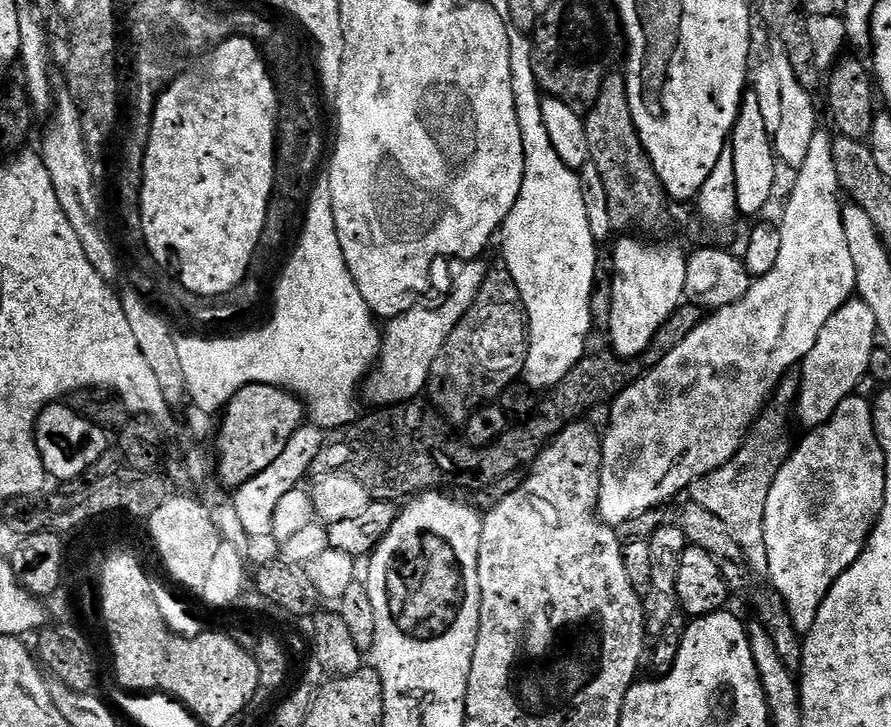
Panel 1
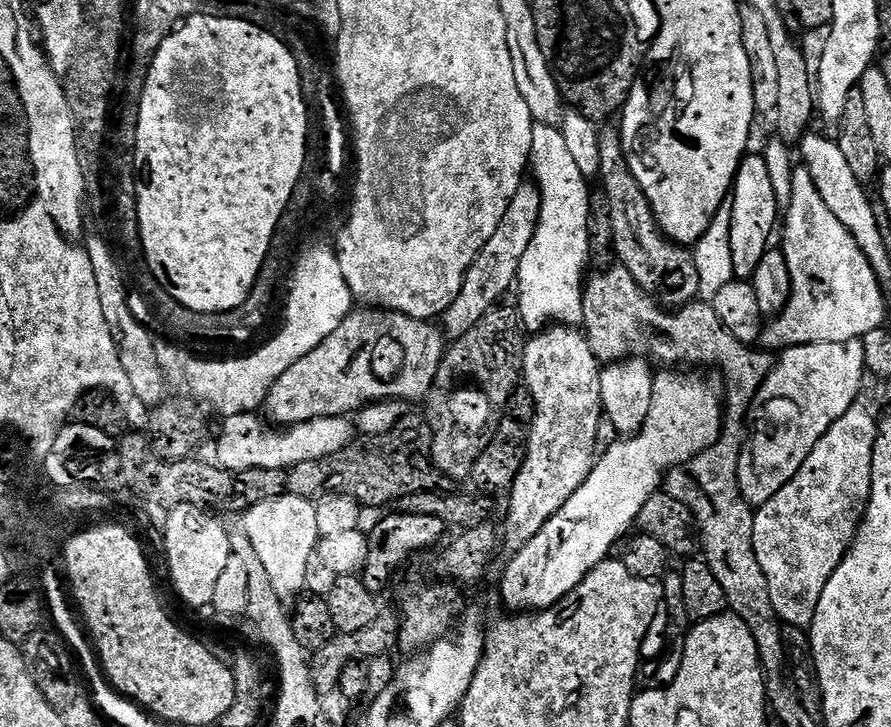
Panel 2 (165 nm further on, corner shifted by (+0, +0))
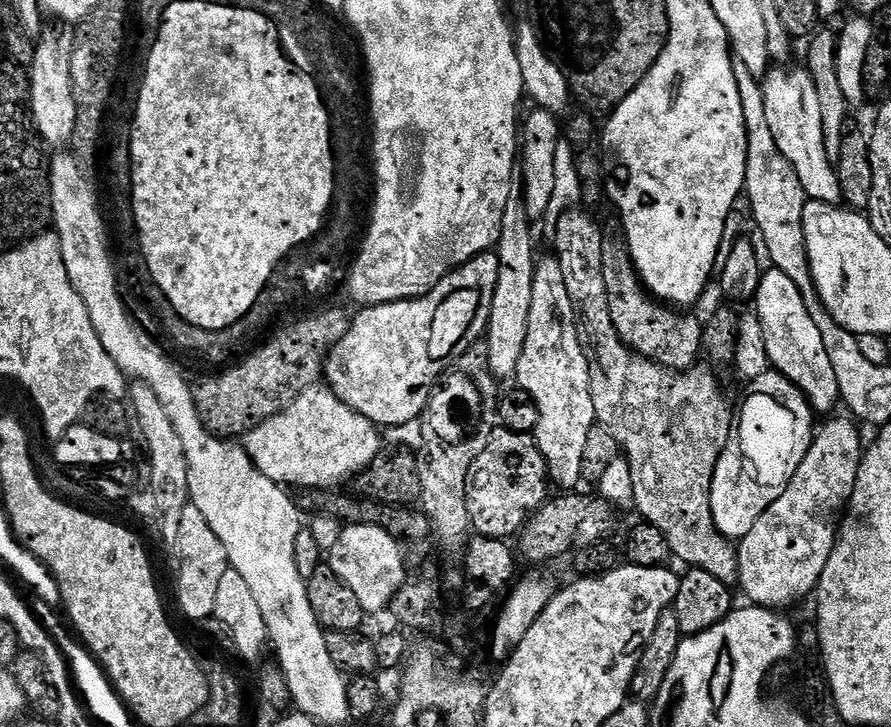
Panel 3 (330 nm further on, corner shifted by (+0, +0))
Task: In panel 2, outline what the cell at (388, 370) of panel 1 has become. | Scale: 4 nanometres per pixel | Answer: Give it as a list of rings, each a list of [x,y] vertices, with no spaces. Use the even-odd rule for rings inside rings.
[[[532,182],[520,184],[518,190],[514,190],[514,198],[510,198],[510,206],[506,206],[506,214],[502,214],[502,222],[498,222],[498,230],[494,230],[490,242],[482,246],[482,250],[468,267],[458,298],[454,298],[452,305],[443,314],[442,331],[445,337],[453,341],[461,340],[484,315],[503,301],[500,299],[511,288],[513,291],[520,275],[522,254],[530,250],[530,242],[534,238],[534,230],[538,226],[538,218],[541,214],[540,189]]]

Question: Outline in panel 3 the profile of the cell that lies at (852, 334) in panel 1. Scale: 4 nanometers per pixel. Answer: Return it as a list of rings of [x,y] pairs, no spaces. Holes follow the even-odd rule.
[[[770,370],[747,388],[748,397],[738,408],[734,435],[720,459],[722,466],[714,470],[710,498],[714,526],[733,542],[746,538],[754,522],[782,498],[814,439],[814,413],[808,399],[781,372]]]

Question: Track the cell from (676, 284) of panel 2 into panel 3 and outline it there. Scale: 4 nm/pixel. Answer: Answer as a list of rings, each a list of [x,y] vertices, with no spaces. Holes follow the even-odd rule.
[[[625,266],[621,272],[605,271],[604,277],[606,298],[610,302],[610,320],[627,348],[677,373],[697,367],[699,360],[696,359],[701,359],[704,347],[704,326],[701,317],[683,316],[680,313],[683,311],[657,302],[640,283],[640,275],[631,267]]]

